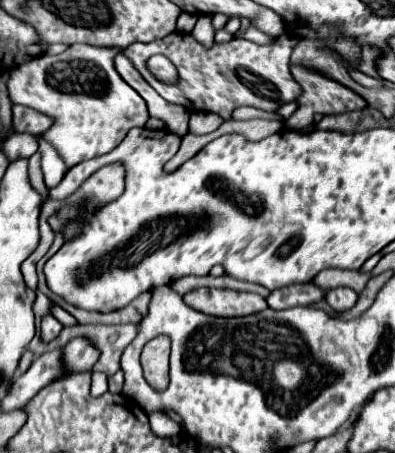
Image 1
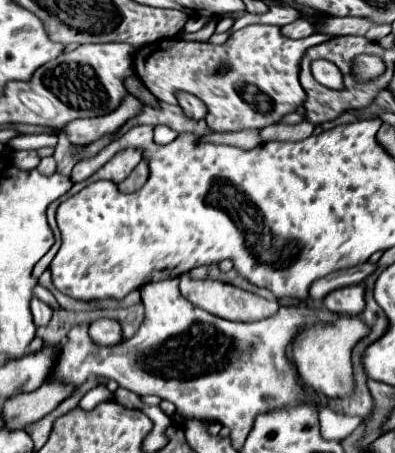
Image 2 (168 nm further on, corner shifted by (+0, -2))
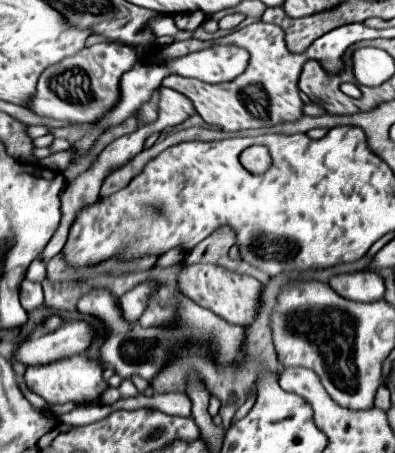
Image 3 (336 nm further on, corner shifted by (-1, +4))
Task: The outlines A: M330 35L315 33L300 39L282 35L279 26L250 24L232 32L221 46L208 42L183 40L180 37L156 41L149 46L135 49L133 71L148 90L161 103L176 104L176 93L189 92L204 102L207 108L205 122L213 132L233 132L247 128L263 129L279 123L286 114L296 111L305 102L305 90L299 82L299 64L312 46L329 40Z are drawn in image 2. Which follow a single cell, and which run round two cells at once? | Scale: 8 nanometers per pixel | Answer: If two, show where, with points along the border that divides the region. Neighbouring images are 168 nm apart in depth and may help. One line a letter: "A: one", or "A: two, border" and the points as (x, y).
A: one

